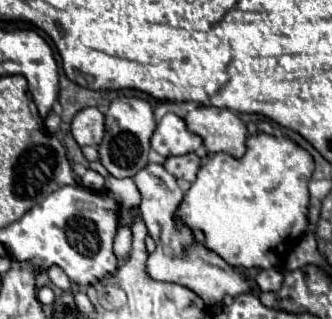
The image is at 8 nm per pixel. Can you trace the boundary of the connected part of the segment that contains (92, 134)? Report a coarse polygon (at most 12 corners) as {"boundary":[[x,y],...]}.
{"boundary":[[95,106],[75,114],[71,132],[79,146],[99,146],[105,116]]}

